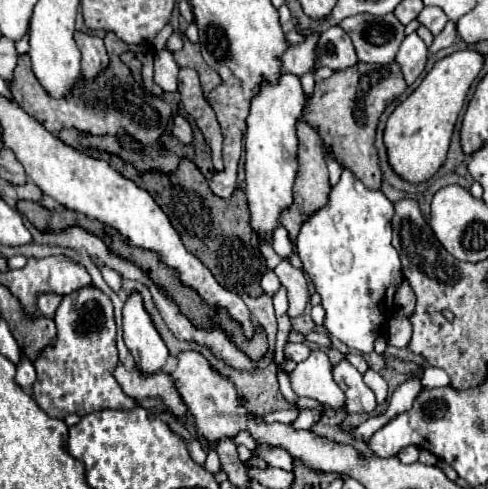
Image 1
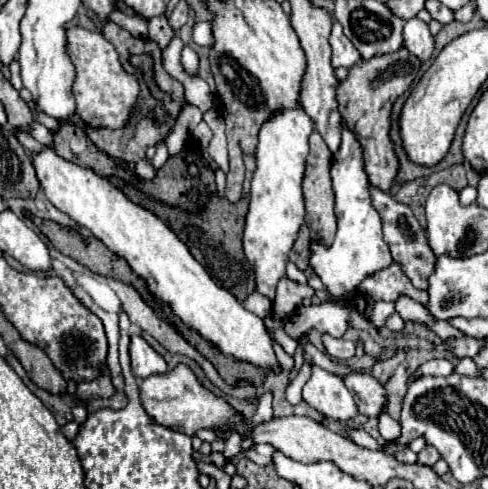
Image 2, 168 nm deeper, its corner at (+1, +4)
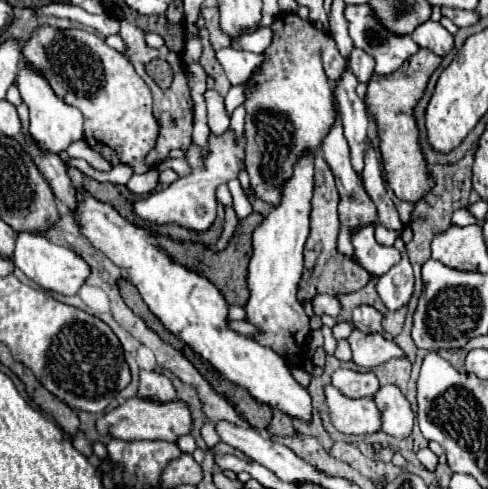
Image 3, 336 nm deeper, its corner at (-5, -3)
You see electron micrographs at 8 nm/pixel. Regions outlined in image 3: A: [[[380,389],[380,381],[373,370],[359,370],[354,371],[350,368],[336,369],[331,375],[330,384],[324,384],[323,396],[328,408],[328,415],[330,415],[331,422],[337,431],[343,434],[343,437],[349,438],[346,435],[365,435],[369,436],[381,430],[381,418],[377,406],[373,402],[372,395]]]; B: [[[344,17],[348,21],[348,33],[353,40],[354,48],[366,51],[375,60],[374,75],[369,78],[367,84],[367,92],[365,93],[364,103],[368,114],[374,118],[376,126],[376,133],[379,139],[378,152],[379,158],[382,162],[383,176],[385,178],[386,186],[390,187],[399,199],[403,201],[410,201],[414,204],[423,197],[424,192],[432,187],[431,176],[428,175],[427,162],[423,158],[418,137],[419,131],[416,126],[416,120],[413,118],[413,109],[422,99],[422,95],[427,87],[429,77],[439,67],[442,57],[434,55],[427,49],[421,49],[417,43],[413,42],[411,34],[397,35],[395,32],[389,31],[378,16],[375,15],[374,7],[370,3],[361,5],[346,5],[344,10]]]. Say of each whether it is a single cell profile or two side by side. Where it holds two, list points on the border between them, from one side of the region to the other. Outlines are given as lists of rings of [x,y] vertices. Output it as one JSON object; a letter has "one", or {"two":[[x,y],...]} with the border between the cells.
{"A":{"two":[[330,384],[332,383],[344,394],[353,398],[371,397]]},"B":{"two":[[419,49],[395,70],[387,74],[374,74]]}}

